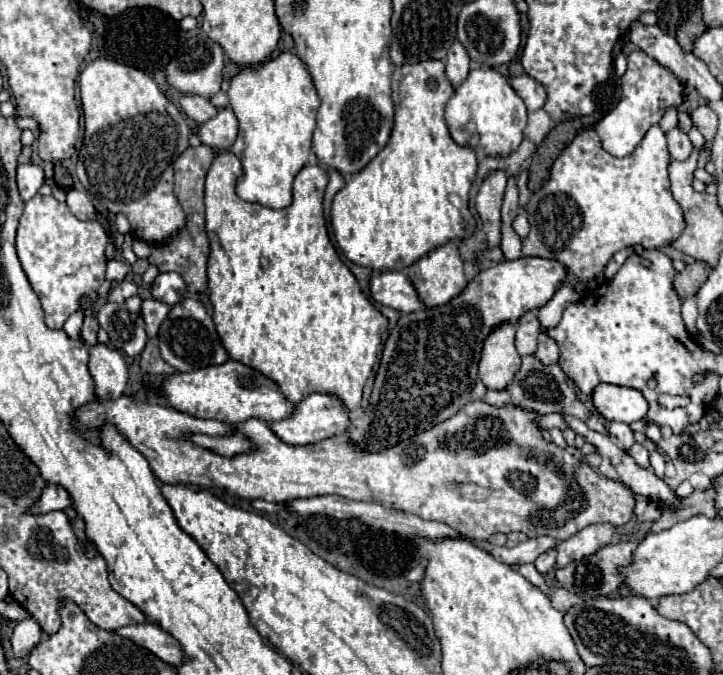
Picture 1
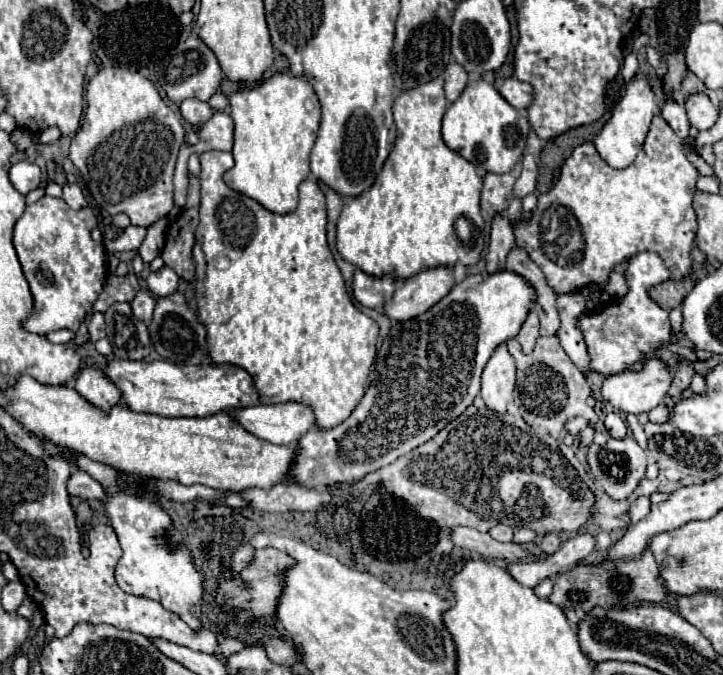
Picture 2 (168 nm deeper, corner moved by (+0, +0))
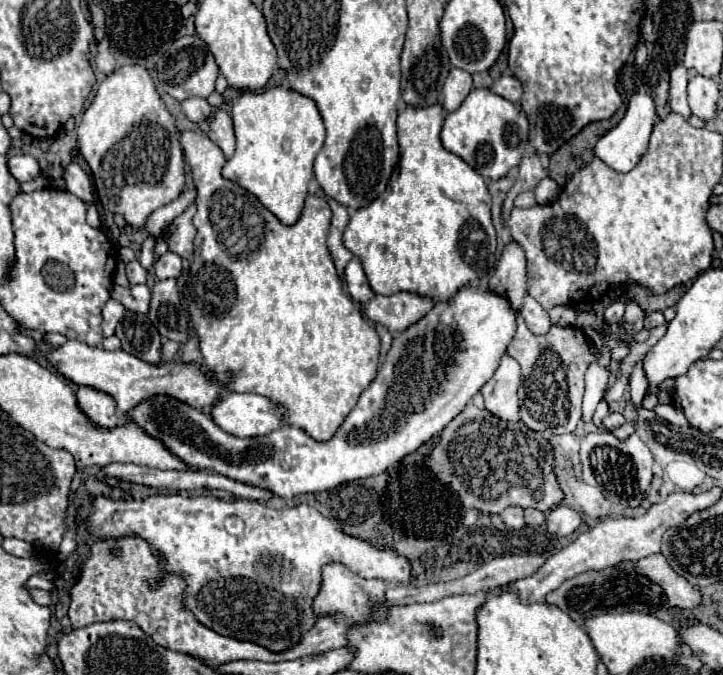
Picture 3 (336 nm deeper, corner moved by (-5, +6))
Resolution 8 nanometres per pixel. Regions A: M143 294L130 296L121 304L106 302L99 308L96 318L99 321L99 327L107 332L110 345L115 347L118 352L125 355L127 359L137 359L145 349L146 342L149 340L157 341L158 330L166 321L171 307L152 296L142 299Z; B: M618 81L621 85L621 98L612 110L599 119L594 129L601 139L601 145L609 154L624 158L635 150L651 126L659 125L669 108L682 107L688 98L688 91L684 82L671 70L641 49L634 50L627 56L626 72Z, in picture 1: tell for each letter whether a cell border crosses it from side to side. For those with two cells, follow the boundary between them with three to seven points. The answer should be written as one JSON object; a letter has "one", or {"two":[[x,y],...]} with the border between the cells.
{"A":{"two":[[143,300],[140,311],[145,324],[144,330],[149,339]]},"B":"one"}

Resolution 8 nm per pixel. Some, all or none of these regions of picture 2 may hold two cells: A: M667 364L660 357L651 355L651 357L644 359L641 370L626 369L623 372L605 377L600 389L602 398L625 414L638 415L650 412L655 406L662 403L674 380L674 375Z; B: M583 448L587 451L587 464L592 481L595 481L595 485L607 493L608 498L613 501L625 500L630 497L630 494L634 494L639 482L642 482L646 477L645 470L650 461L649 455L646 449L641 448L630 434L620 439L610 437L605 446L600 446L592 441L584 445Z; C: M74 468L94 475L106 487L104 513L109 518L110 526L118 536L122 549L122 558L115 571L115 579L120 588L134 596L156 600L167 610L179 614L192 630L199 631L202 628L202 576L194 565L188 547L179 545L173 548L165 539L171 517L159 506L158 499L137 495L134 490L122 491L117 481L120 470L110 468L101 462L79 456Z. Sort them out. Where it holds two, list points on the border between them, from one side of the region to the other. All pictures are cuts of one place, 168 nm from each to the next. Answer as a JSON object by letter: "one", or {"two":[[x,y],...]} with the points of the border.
{"A":"one","B":"one","C":"one"}

